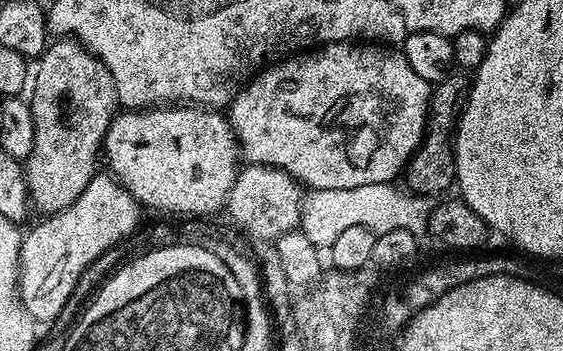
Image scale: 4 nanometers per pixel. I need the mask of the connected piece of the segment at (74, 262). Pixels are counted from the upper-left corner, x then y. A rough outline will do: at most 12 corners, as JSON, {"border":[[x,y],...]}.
{"border":[[97,172],[21,237],[18,302],[60,316],[78,276],[137,233],[140,203]]}

